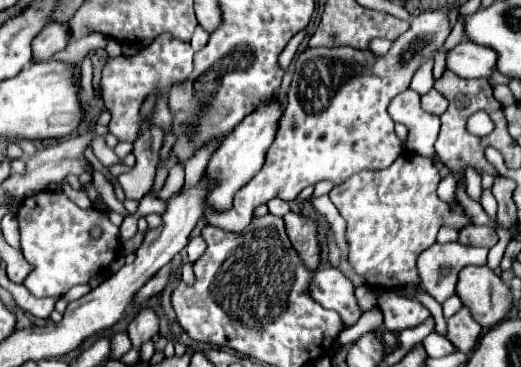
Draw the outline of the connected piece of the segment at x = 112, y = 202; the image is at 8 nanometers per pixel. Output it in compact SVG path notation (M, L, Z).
M99 171L93 173L93 183L97 192L102 197L102 200L110 209L120 213L123 217L130 215L130 213L124 208L122 202L116 198L111 184Z

